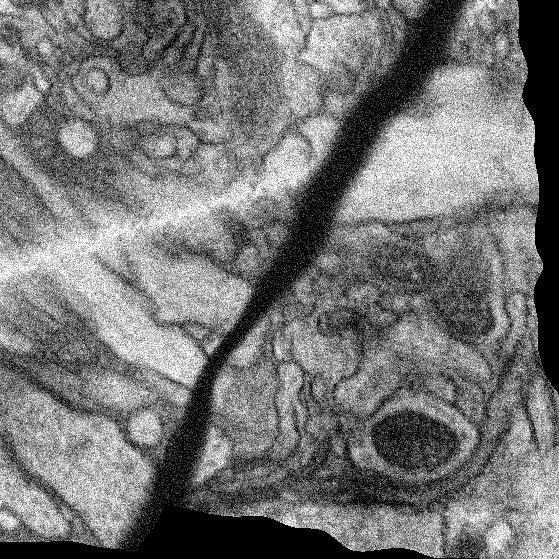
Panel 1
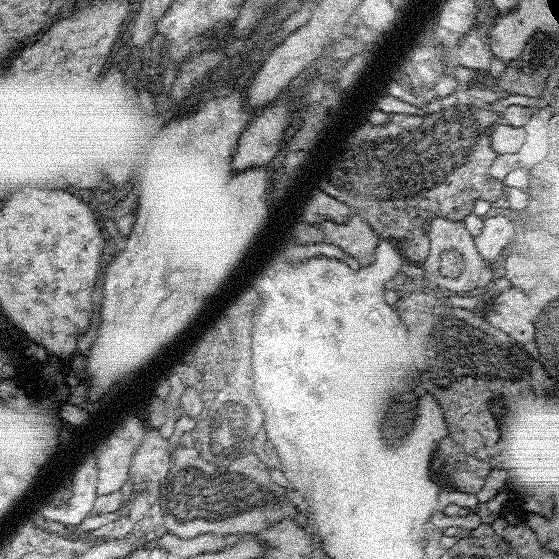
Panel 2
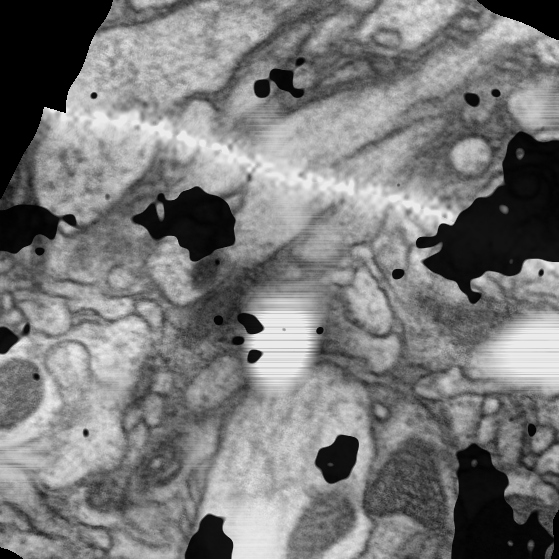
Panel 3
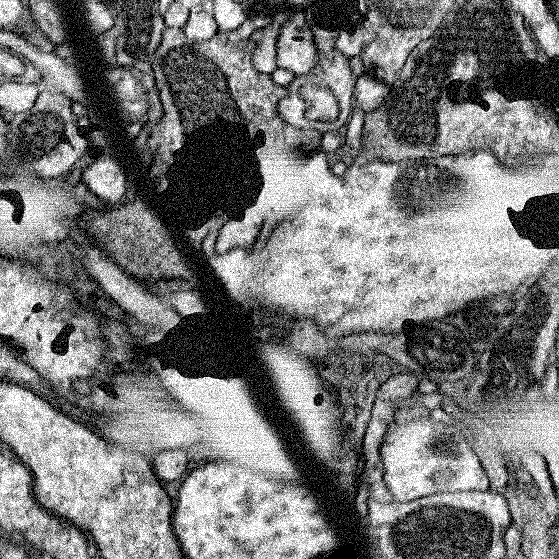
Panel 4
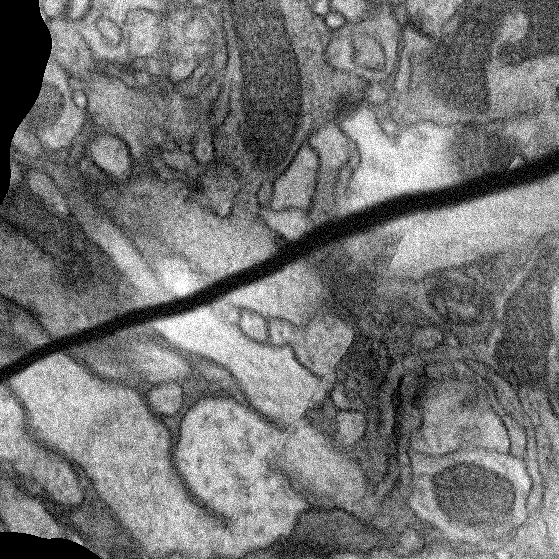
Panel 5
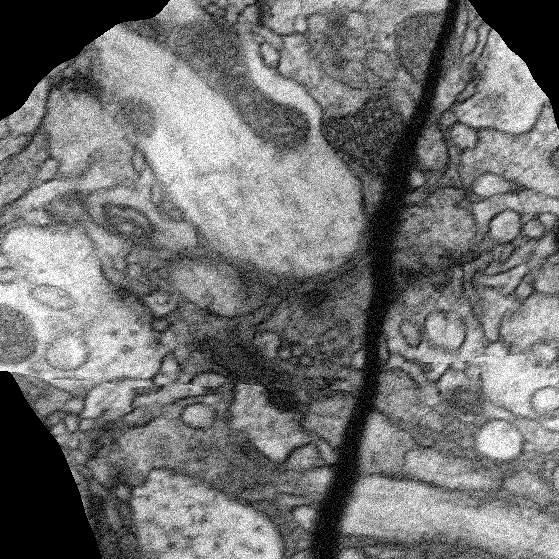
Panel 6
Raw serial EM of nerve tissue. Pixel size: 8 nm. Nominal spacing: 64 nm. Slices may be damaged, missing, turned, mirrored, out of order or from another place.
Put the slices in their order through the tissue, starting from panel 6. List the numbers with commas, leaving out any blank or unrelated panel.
6, 3, 1, 2, 5, 4

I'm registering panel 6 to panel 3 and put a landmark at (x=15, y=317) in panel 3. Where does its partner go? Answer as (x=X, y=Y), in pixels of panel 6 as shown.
(x=75, y=404)

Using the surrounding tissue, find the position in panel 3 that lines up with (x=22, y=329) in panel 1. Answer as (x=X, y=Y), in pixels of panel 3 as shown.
(x=329, y=45)

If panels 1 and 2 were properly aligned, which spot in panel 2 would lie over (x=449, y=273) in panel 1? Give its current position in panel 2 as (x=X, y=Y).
(x=224, y=479)

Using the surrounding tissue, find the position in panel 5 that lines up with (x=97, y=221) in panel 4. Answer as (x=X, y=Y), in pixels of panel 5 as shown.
(x=103, y=195)

